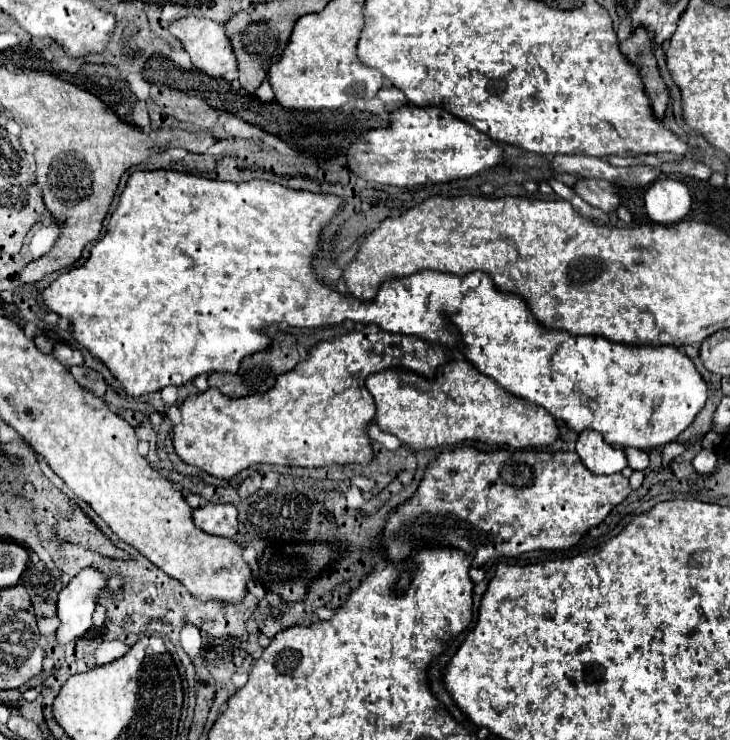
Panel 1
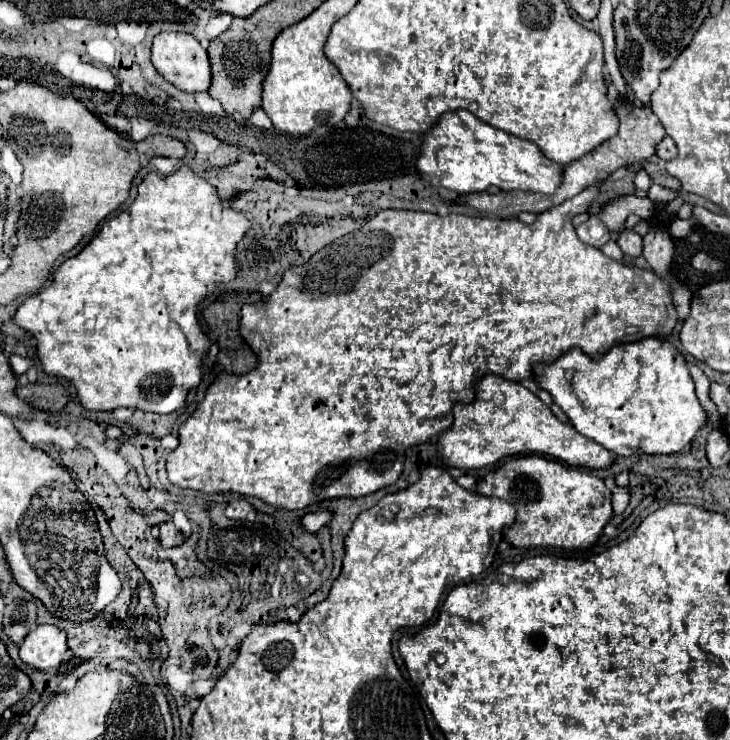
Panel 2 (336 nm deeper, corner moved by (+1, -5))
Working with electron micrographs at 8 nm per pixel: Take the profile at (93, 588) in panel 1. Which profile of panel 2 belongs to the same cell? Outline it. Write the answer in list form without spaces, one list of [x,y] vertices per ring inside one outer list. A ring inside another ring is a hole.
[[[54,624],[36,626],[20,646],[22,662],[42,672],[56,670],[62,664],[66,652],[66,632]]]

